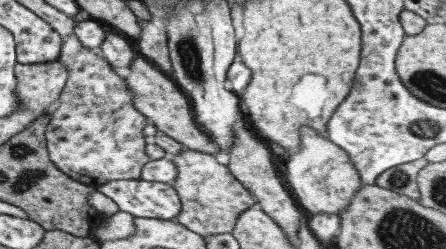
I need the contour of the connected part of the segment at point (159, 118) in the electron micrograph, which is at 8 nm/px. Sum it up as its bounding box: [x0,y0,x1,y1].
[124,55,221,155]

